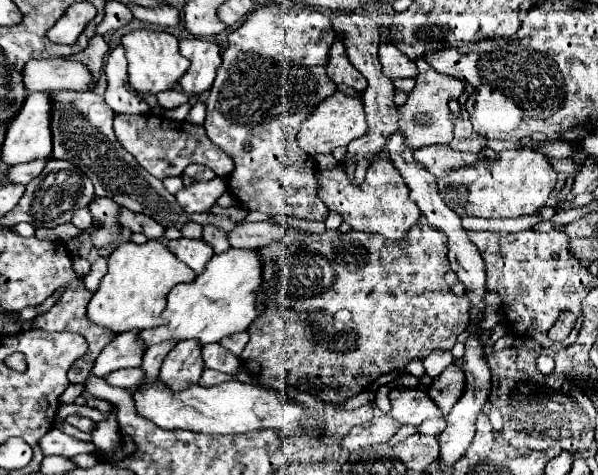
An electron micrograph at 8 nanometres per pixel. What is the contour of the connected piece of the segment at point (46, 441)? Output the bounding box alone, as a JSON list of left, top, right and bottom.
[40,427,96,457]

